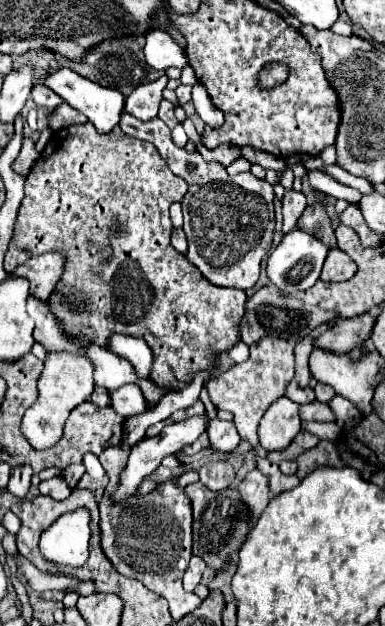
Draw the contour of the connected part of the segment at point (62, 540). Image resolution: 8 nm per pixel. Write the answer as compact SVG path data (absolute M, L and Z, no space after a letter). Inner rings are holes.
M79 508L77 512L61 516L51 528L41 534L41 554L57 564L81 566L89 556L89 512Z

